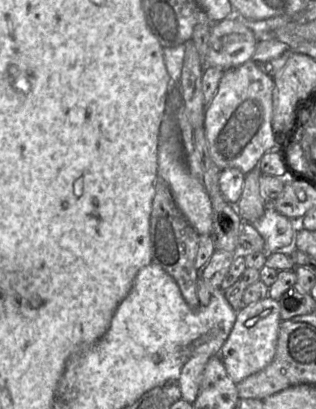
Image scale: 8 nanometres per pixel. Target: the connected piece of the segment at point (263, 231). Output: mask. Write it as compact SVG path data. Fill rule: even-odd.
M268 204L263 216L252 225L265 242L264 252L286 251L293 246L296 222L280 214Z

